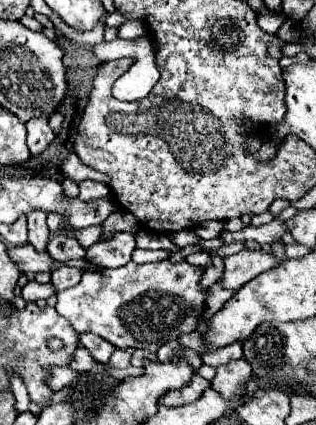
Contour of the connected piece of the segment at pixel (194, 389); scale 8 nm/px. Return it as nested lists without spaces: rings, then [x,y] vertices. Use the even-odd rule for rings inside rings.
[[[195,374],[193,380],[189,382],[189,386],[185,386],[185,388],[181,388],[181,390],[171,390],[171,392],[167,392],[165,396],[161,396],[159,404],[173,408],[173,406],[183,406],[183,404],[195,402],[195,400],[203,394],[203,390],[205,390],[207,386],[209,386],[209,382],[203,380],[199,374]]]

